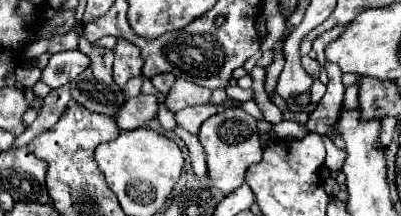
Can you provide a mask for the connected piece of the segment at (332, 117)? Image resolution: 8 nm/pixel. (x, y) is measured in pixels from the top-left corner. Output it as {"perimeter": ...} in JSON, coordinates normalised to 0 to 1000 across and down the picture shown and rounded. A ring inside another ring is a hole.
{"perimeter":[[[813,296],[813,333],[823,361],[818,426],[793,472],[788,509],[773,528],[763,583],[778,611],[833,630],[838,583],[843,583],[843,537],[853,509],[853,463],[858,463],[858,389],[853,389],[853,324],[838,296]]]}

